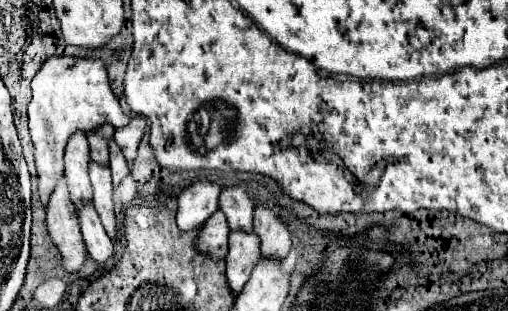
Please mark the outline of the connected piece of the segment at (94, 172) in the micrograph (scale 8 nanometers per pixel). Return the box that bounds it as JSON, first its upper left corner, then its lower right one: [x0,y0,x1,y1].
[90,160,116,238]

